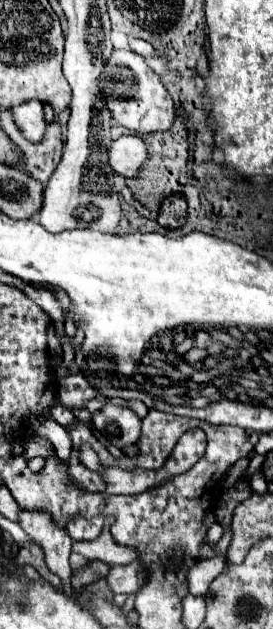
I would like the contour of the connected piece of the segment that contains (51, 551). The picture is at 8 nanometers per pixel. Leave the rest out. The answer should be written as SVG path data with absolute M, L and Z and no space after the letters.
M30 511L20 513L20 527L44 549L46 555L46 565L52 573L56 573L64 583L70 583L72 569L68 563L70 549L72 549L72 539L68 533L58 531L46 515L34 515Z

